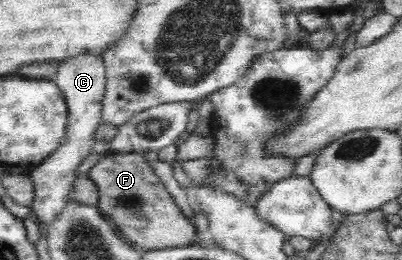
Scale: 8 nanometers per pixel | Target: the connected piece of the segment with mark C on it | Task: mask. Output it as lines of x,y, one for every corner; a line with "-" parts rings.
95,52
95,54
79,54
79,56
73,56
73,58
67,56
67,58
63,58
65,62
59,62
57,74
53,79
64,94
68,108
68,123
66,139
63,141
63,144
40,165
30,168
30,180
32,180
35,192
35,199
33,206
30,207
30,214
37,218
36,221
42,225
43,229
49,226
54,218
57,217
57,214
60,214
60,211
68,204
70,199
69,188
71,188
73,180
76,178
75,166
79,166
83,158
90,154
93,132
95,132
97,124
102,121
102,102
106,91
106,70
102,56
103,54
98,52

